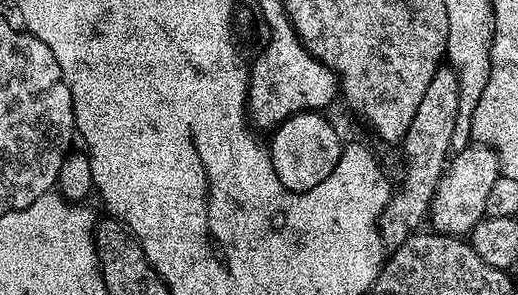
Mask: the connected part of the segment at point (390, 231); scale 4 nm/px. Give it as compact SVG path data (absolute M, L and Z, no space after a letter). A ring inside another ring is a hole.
M441 66L430 78L430 86L426 86L426 95L414 113L414 122L410 122L410 130L406 130L402 141L404 148L404 185L393 191L380 215L380 237L384 240L385 249L395 250L406 242L425 223L429 215L436 187L444 174L450 159L452 147L450 137L454 134L454 122L458 119L458 78L451 66Z

